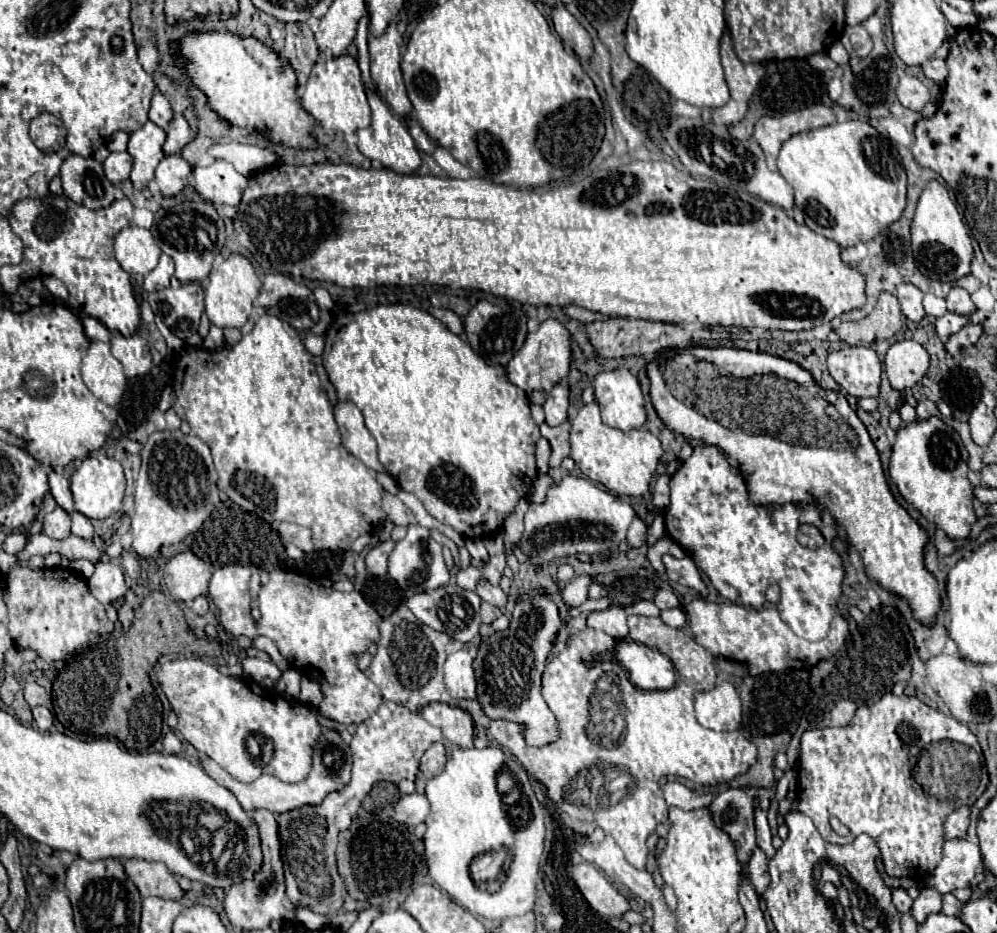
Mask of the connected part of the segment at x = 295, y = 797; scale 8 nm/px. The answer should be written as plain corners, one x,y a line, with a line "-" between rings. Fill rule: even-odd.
329,730
329,732
323,732
319,736
319,742
315,746
315,756
313,756
313,770
309,774
309,778
305,778
303,782
297,782
297,784
285,784
281,782
279,778
275,776
269,776
269,774
263,774
259,776
255,782
251,784
241,784
237,782
235,778
231,778
217,762
213,762
209,756
203,756
201,758
201,766
203,770
213,778
217,780
221,786
229,788
239,804
243,806
245,812
251,812
251,810
257,810
257,808
265,808
269,812
275,812
275,814
283,814
283,812
289,812
289,810
295,810
295,808
301,808
301,806
319,806
323,802
323,794
331,794
331,792
339,792
343,786
349,784
351,780
351,752
349,752
349,746
343,742
343,738
-
341,746
345,746
345,752
341,750

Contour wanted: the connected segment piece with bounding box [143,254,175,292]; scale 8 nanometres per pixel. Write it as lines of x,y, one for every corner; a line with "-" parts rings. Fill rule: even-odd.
161,254
159,258
159,264
145,276
145,290
147,292
155,292
155,290
163,290
169,286
169,280
173,276
173,260
167,256
167,254

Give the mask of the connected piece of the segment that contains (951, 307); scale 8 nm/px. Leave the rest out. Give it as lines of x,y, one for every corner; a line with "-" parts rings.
953,286
951,292
947,294
947,310
949,312
957,312
957,314
971,314
975,310
975,304
971,302
967,290

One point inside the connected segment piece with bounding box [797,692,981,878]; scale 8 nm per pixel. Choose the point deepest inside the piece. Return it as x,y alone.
862,773

